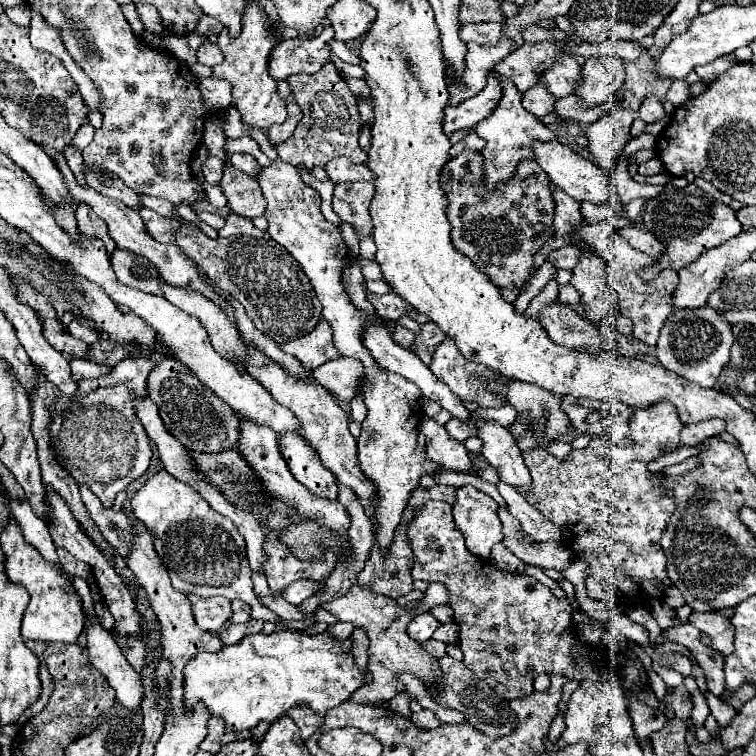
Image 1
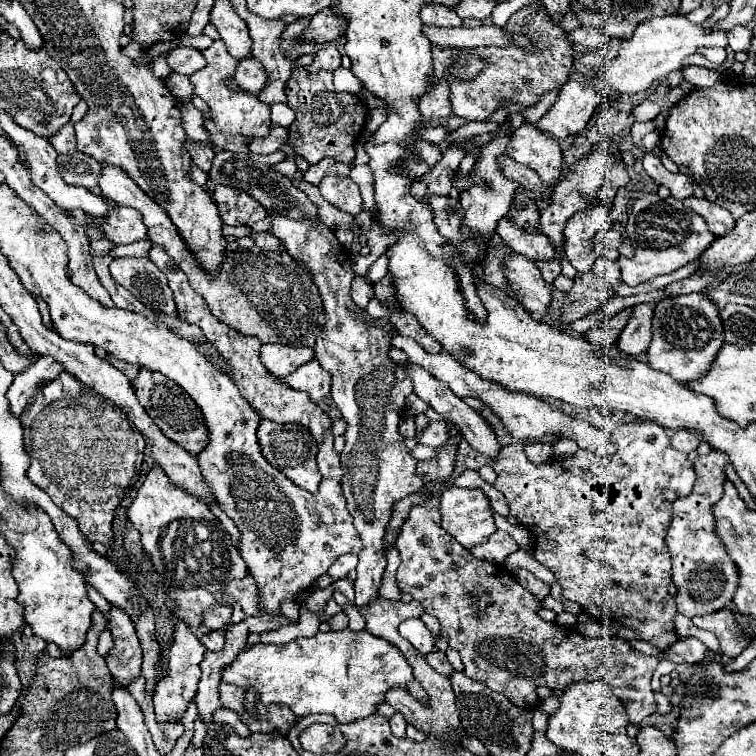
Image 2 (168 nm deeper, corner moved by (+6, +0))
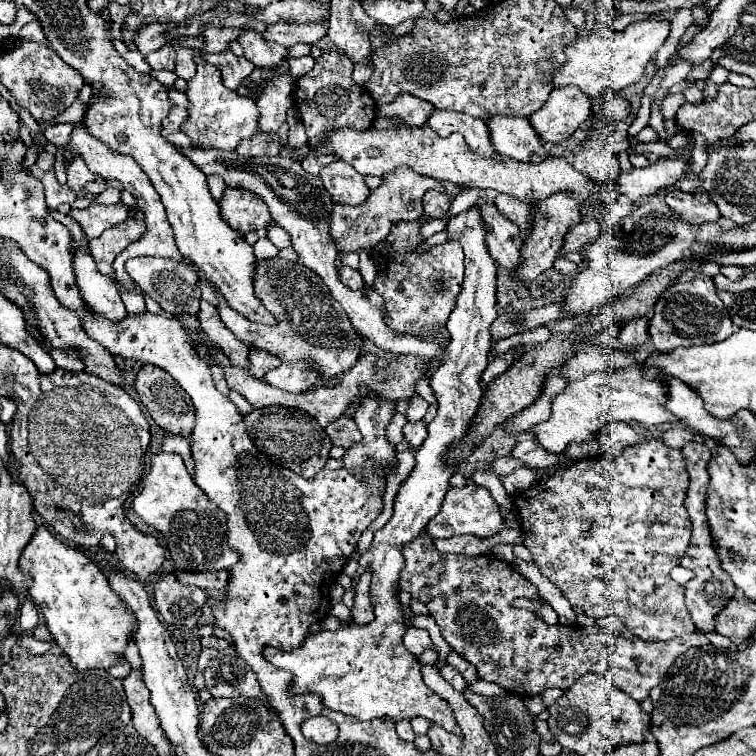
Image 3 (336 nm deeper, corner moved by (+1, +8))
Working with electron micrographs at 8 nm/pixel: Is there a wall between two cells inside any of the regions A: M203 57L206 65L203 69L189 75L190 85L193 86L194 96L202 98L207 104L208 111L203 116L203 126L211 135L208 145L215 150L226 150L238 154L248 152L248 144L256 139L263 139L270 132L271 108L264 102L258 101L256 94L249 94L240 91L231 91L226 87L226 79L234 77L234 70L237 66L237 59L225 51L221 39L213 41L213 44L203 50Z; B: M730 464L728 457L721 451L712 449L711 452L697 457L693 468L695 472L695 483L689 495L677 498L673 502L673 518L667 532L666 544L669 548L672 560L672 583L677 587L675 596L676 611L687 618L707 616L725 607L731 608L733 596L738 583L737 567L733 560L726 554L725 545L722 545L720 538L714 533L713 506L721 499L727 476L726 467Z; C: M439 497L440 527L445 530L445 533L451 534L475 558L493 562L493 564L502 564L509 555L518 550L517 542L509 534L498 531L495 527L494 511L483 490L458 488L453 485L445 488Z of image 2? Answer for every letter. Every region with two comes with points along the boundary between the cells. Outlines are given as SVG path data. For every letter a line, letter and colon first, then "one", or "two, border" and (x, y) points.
A: one
B: one
C: two, border (497, 531), (495, 530), (484, 541), (473, 545), (468, 550)

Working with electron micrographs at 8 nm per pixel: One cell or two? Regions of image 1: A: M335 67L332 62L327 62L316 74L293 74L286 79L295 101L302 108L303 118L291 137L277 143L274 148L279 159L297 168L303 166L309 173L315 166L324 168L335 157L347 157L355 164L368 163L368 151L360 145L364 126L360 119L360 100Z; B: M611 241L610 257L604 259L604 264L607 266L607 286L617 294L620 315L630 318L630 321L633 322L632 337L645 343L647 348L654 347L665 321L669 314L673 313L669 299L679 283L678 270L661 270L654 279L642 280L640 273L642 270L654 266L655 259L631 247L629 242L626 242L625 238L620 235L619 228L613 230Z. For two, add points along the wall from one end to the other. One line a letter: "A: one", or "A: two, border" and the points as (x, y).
A: one
B: one

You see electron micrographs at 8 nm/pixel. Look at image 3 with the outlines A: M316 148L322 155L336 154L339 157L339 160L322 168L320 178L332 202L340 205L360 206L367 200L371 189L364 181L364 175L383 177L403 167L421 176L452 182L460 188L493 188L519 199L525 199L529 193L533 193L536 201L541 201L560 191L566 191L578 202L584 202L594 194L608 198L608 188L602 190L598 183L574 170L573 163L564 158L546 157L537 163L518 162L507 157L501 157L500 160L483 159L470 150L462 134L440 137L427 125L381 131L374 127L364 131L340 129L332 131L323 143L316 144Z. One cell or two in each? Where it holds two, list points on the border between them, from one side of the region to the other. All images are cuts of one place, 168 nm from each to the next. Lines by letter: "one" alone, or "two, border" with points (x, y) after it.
A: two, border (339, 159), (345, 161), (363, 175)

